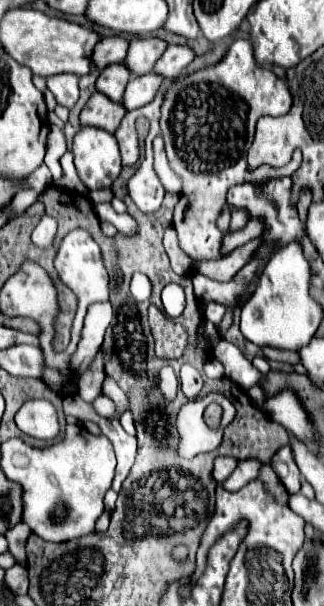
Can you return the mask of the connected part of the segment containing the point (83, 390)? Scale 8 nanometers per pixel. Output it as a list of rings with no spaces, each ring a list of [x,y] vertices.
[[[102,348],[98,350],[98,358],[88,366],[88,370],[80,376],[80,384],[78,384],[78,396],[86,402],[92,402],[102,388],[106,374],[104,374],[104,352]]]

